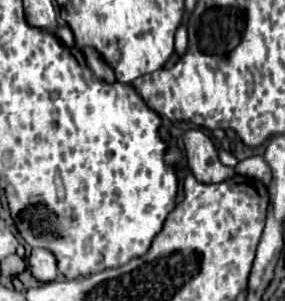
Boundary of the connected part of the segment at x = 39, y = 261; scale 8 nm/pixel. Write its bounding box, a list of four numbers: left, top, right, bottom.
[29,249,57,281]

